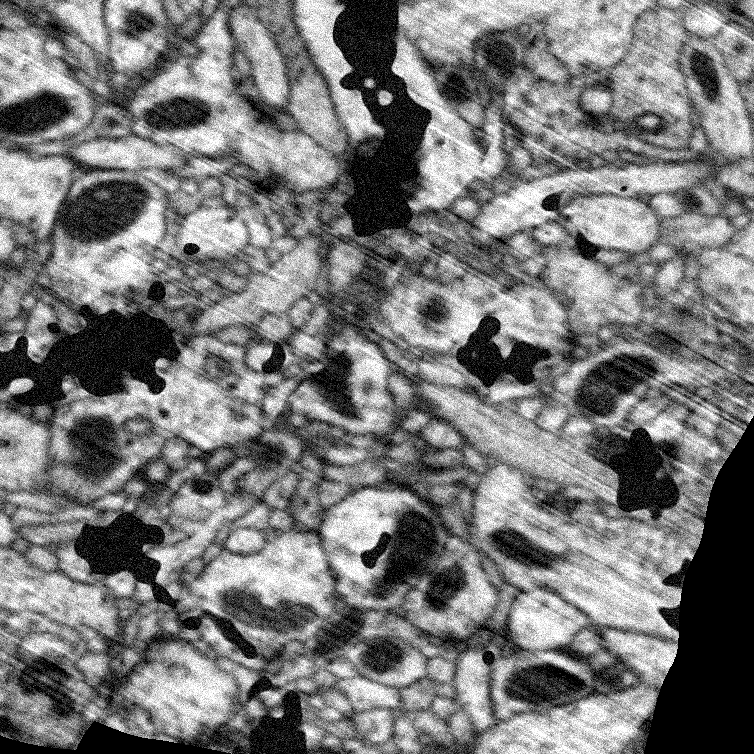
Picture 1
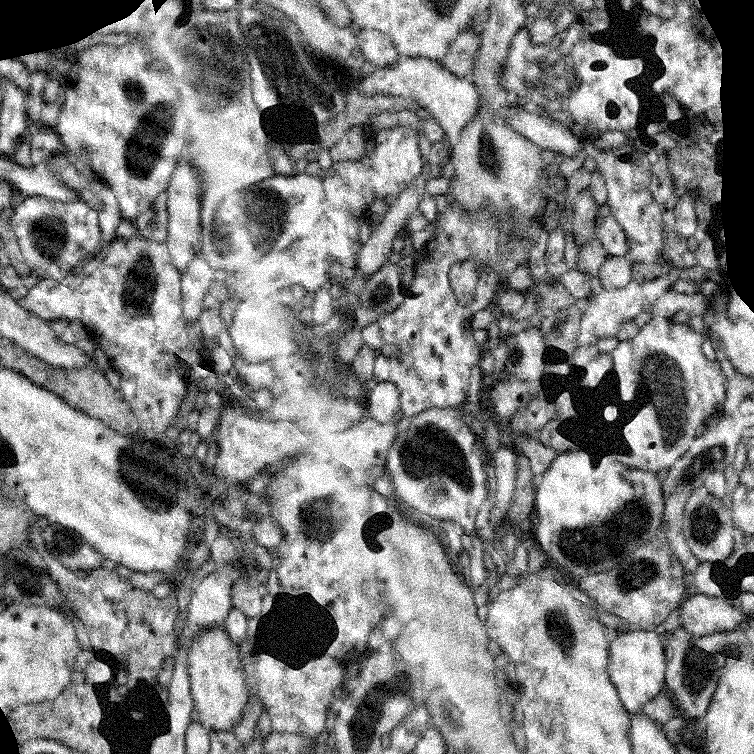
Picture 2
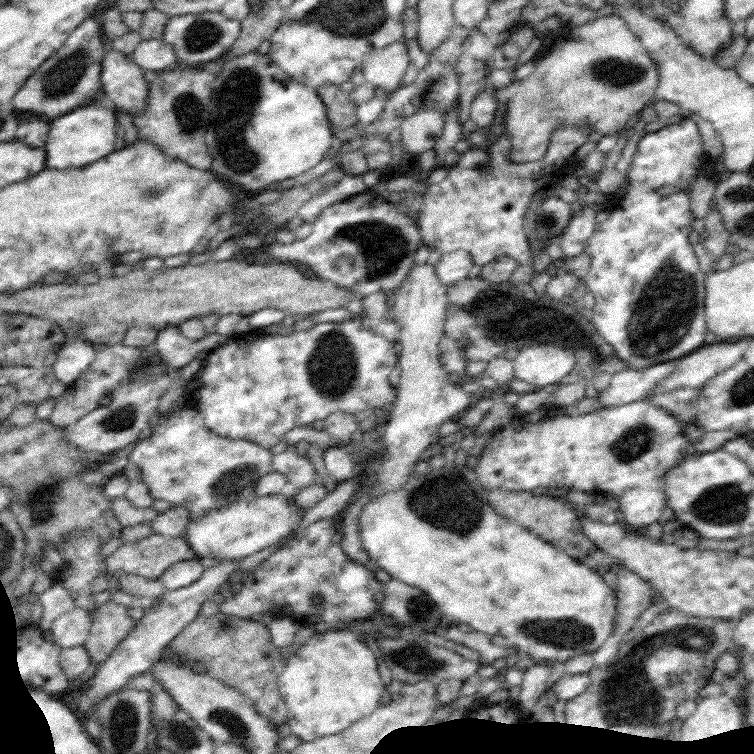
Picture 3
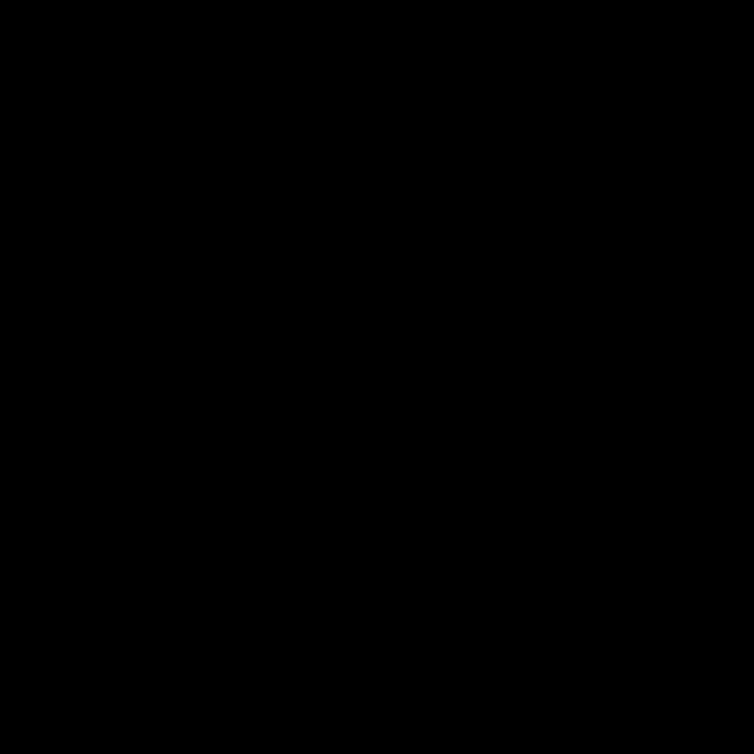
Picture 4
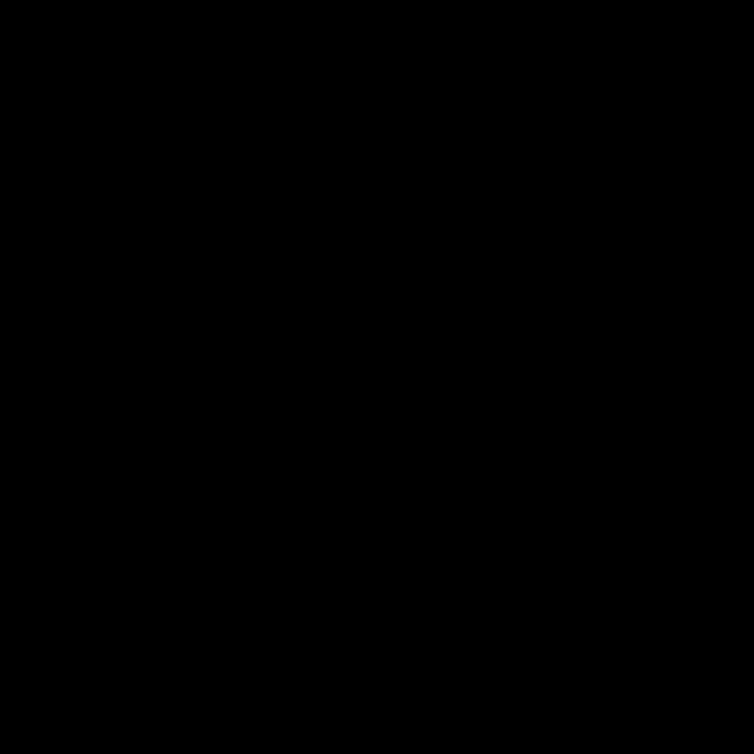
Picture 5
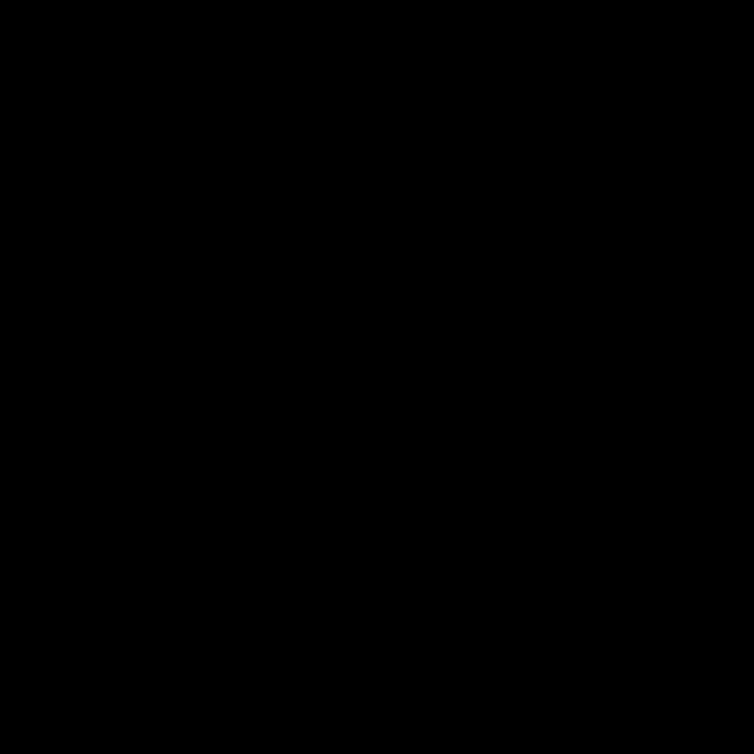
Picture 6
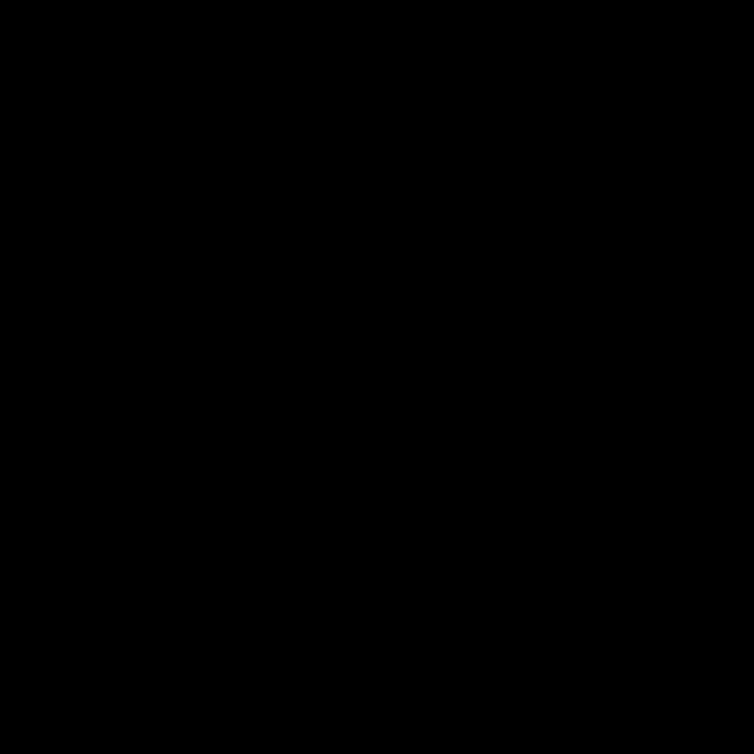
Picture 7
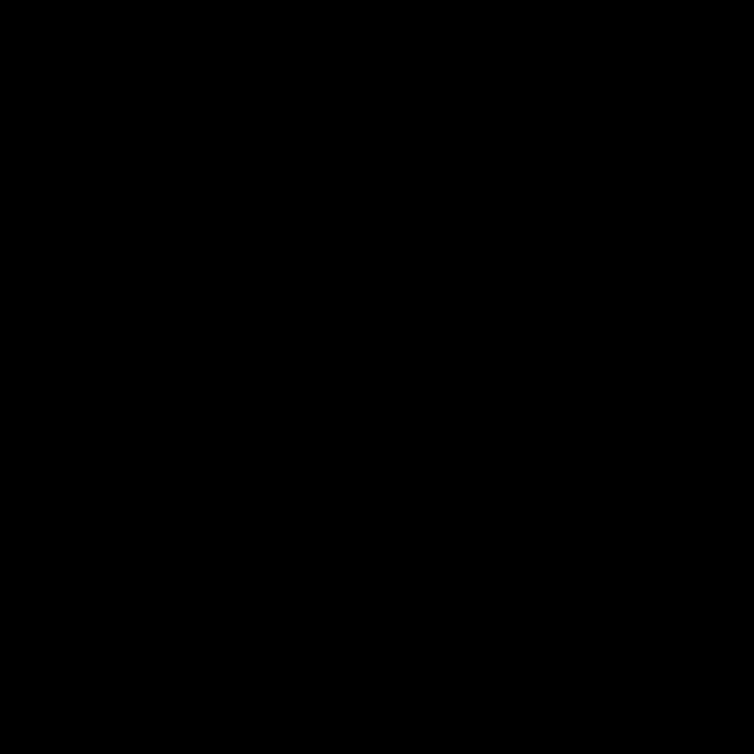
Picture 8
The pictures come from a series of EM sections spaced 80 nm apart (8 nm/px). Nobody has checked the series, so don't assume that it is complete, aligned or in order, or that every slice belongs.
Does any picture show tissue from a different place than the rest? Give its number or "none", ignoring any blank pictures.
none

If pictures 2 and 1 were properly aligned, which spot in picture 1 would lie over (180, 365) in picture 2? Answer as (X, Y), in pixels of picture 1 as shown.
(271, 186)

